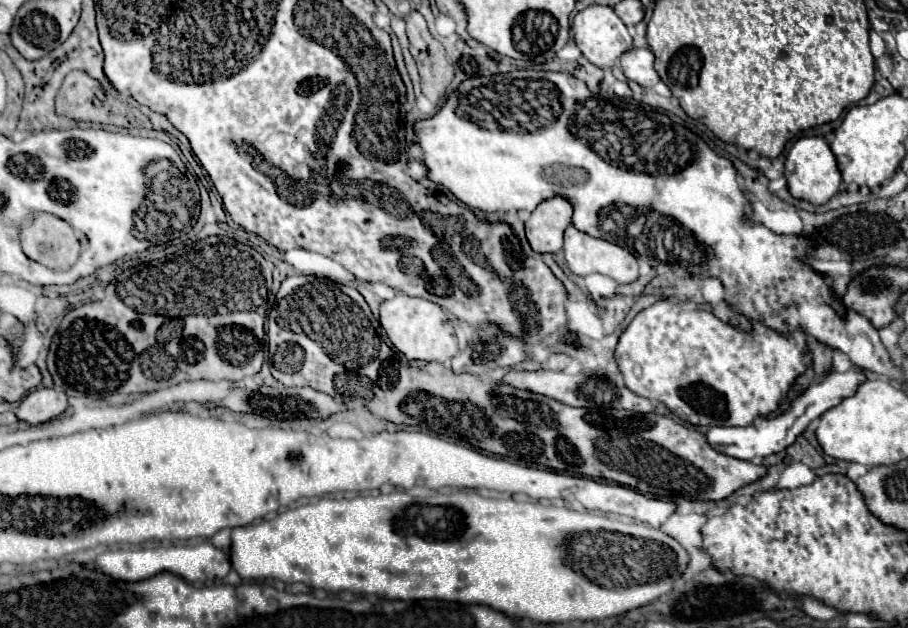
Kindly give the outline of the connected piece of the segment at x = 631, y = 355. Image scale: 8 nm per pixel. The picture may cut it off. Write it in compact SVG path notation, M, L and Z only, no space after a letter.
M661 299L655 305L643 309L629 323L617 343L617 363L625 377L625 385L631 391L645 399L663 403L681 421L687 421L695 427L745 427L751 425L757 417L767 417L779 409L795 379L813 363L813 357L809 351L805 351L803 339L799 339L797 345L793 337L765 327L759 321L753 321L753 331L739 331L717 319L713 313L699 309L683 311L673 301Z

